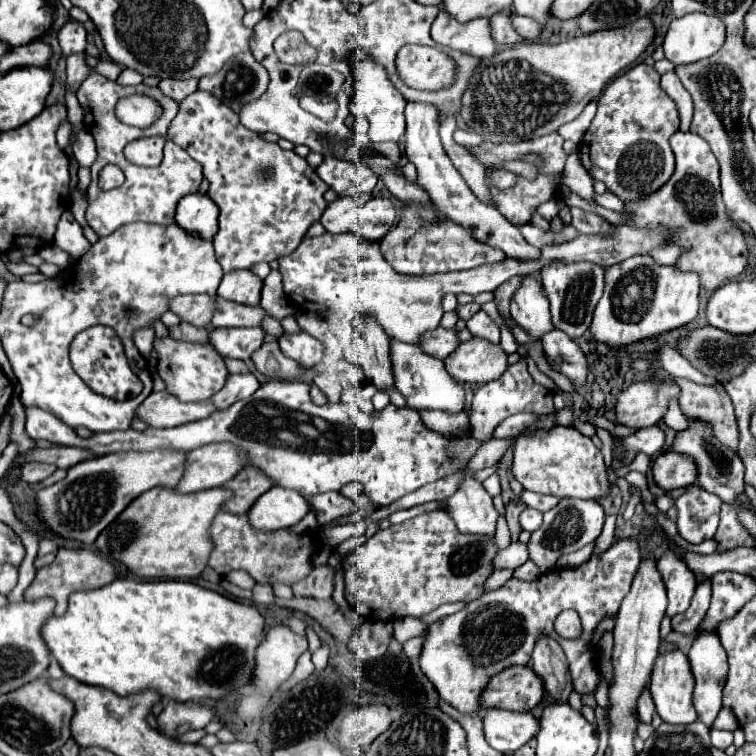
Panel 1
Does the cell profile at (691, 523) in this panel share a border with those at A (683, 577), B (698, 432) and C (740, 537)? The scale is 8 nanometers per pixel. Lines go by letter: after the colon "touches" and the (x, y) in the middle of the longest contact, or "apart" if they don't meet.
A: apart
B: touches (709, 492)
C: touches (719, 520)

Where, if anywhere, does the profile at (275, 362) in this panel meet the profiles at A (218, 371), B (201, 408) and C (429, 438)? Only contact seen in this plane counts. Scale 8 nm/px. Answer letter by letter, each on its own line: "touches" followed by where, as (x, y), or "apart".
A: apart
B: apart
C: touches (286, 379)

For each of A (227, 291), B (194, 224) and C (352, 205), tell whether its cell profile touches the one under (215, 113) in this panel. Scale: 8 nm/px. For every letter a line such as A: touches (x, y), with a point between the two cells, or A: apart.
A: touches (236, 270)
B: touches (218, 215)
C: touches (323, 212)

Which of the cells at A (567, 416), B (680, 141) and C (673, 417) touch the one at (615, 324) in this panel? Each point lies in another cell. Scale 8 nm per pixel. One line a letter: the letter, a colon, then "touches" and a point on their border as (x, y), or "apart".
A: apart
B: touches (691, 270)
C: apart

